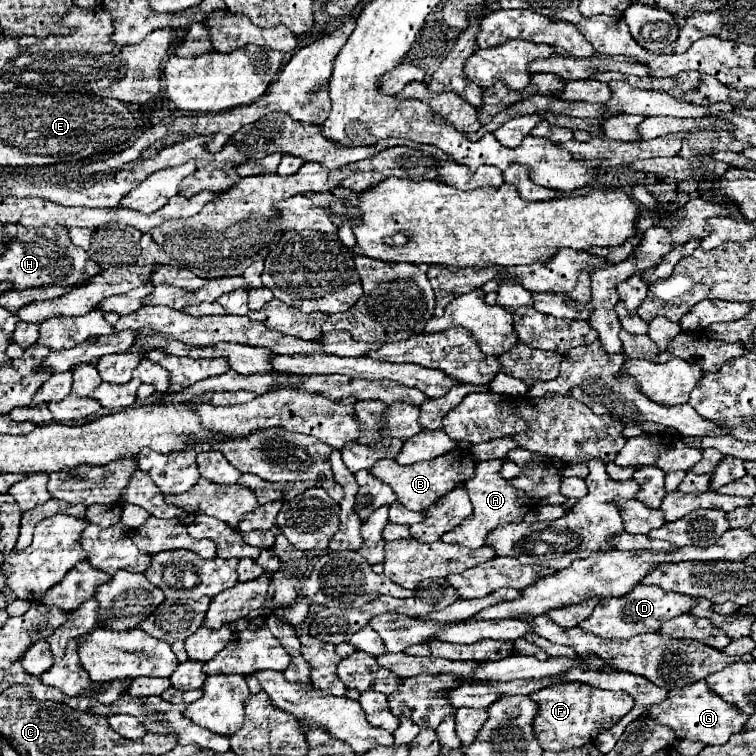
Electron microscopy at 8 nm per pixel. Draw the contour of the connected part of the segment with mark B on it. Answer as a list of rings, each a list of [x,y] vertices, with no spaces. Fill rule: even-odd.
[[[455,448],[453,452],[447,452],[445,456],[439,456],[435,460],[415,462],[415,464],[409,464],[409,466],[401,466],[395,460],[379,460],[371,468],[371,472],[381,482],[385,482],[385,484],[389,484],[393,488],[393,492],[397,494],[397,500],[403,506],[407,506],[409,510],[421,512],[421,510],[427,510],[429,506],[433,506],[437,500],[441,500],[441,496],[449,494],[453,488],[459,488],[469,478],[473,478],[475,464],[477,464],[477,460],[473,458],[473,454],[469,450]]]

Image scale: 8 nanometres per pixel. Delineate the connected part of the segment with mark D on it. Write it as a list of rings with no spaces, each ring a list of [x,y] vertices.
[[[638,584],[627,596],[621,596],[621,614],[617,614],[617,606],[613,604],[613,600],[601,600],[593,614],[583,620],[579,626],[583,630],[589,630],[593,634],[597,634],[599,638],[605,640],[613,640],[613,638],[631,638],[637,634],[645,634],[645,632],[659,632],[661,624],[687,614],[689,608],[693,608],[697,600],[693,600],[691,596],[683,596],[683,594],[675,594],[675,592],[665,592],[662,588],[655,585]]]

